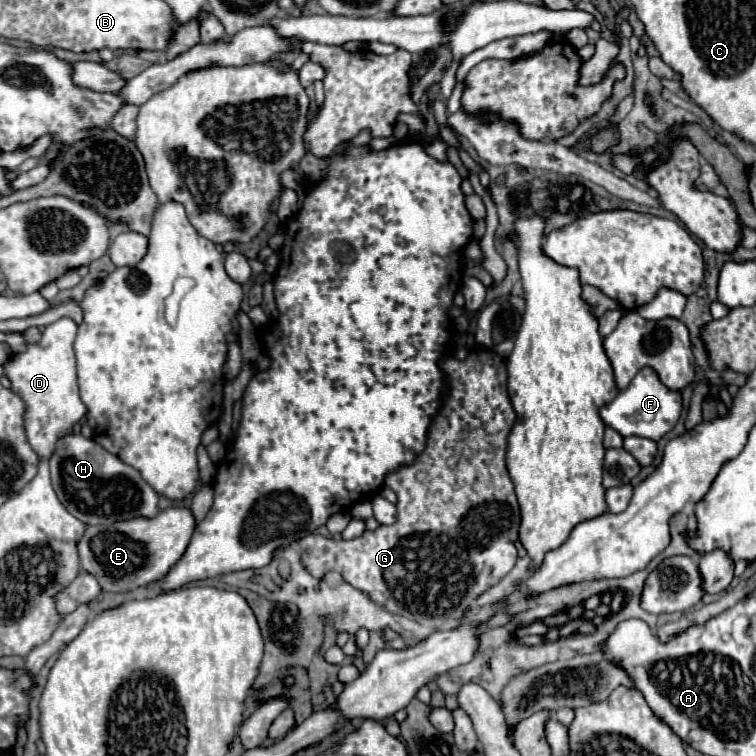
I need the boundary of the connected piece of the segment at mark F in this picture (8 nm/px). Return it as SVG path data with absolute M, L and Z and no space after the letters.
M649 368L639 370L639 374L633 378L633 382L627 386L627 390L619 392L617 398L601 408L601 418L603 422L617 430L621 436L641 436L641 438L651 438L659 440L667 432L671 432L681 416L681 394L667 390L657 374Z

